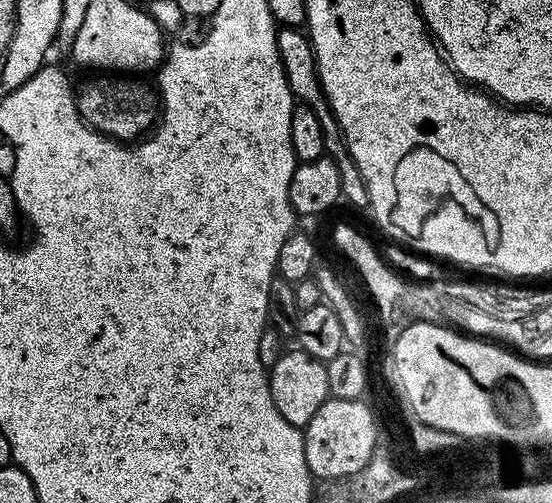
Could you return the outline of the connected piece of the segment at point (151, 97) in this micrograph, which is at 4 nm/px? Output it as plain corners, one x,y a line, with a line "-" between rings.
116,77
96,78
100,79
92,79
89,83
82,84
80,91
78,87
75,92
76,104
80,110
81,119
93,131
99,131
101,136
113,141
139,140
157,122
157,92
151,86
148,88
140,80
143,78
140,77
122,77
126,79
112,79

